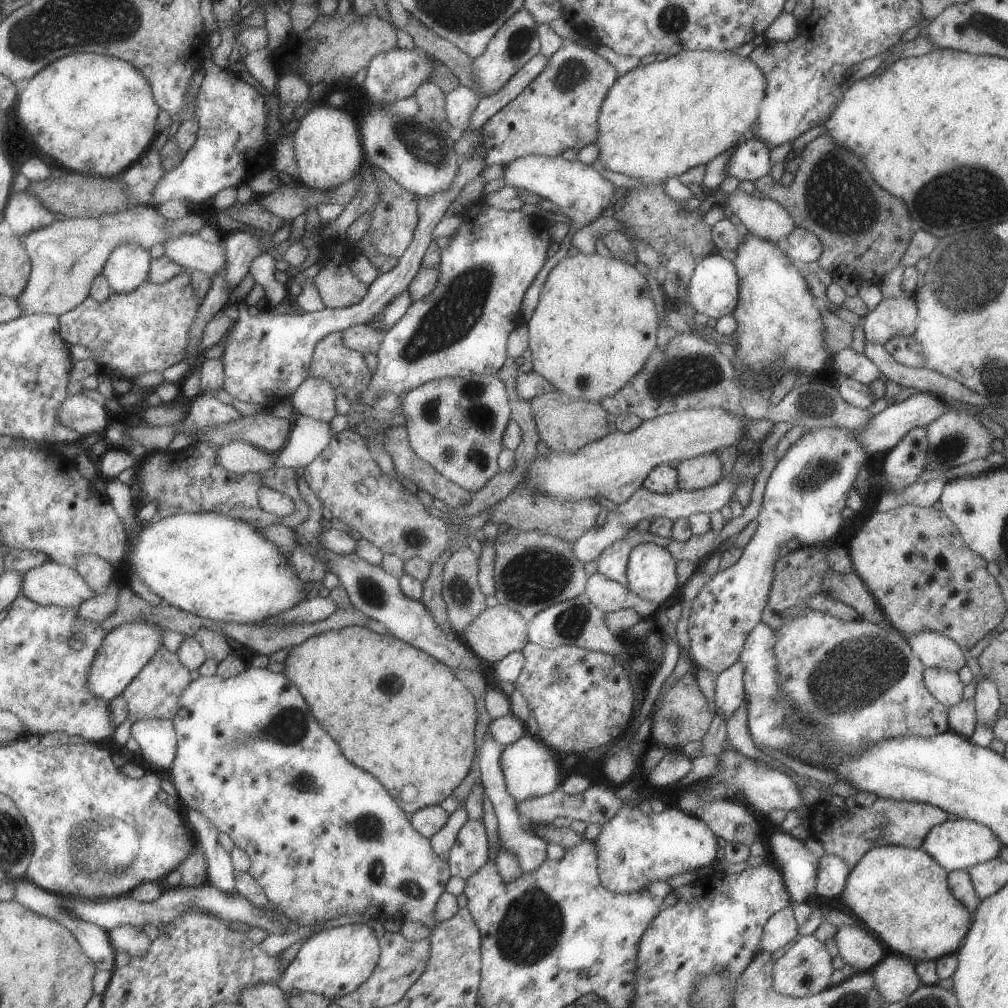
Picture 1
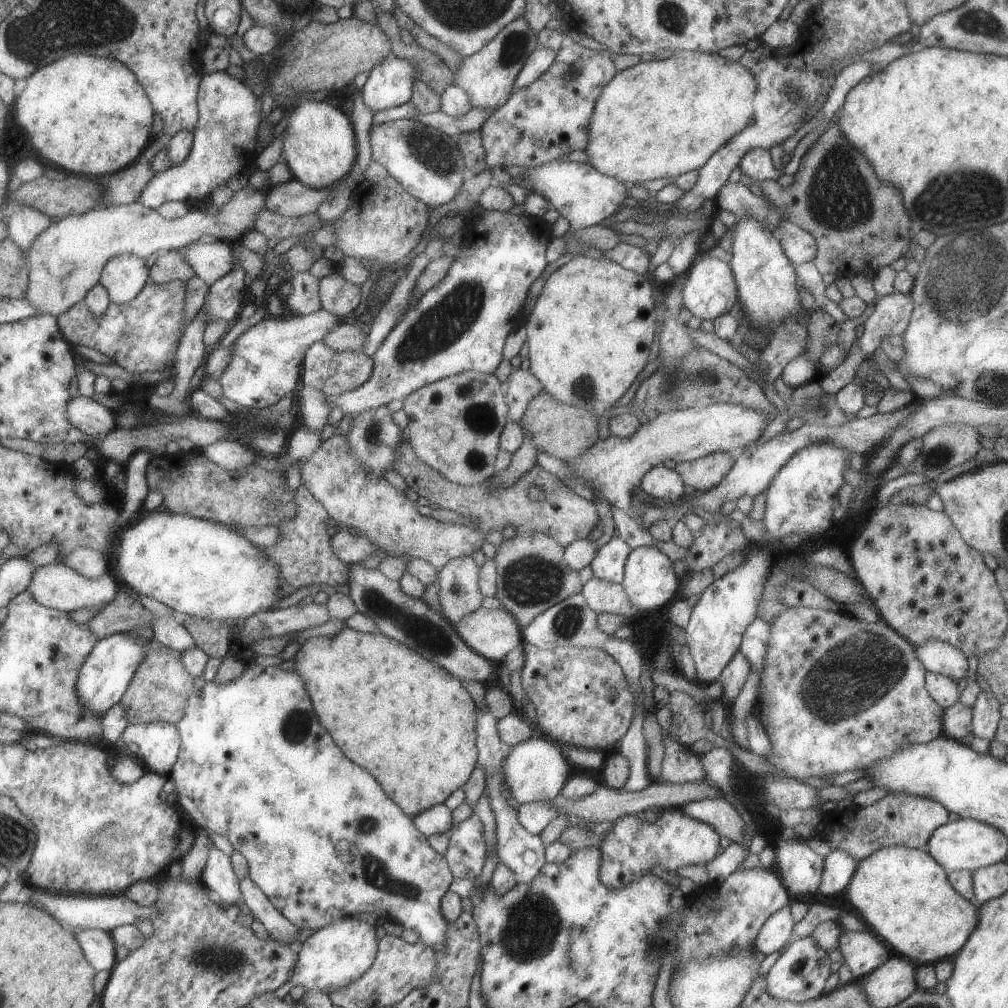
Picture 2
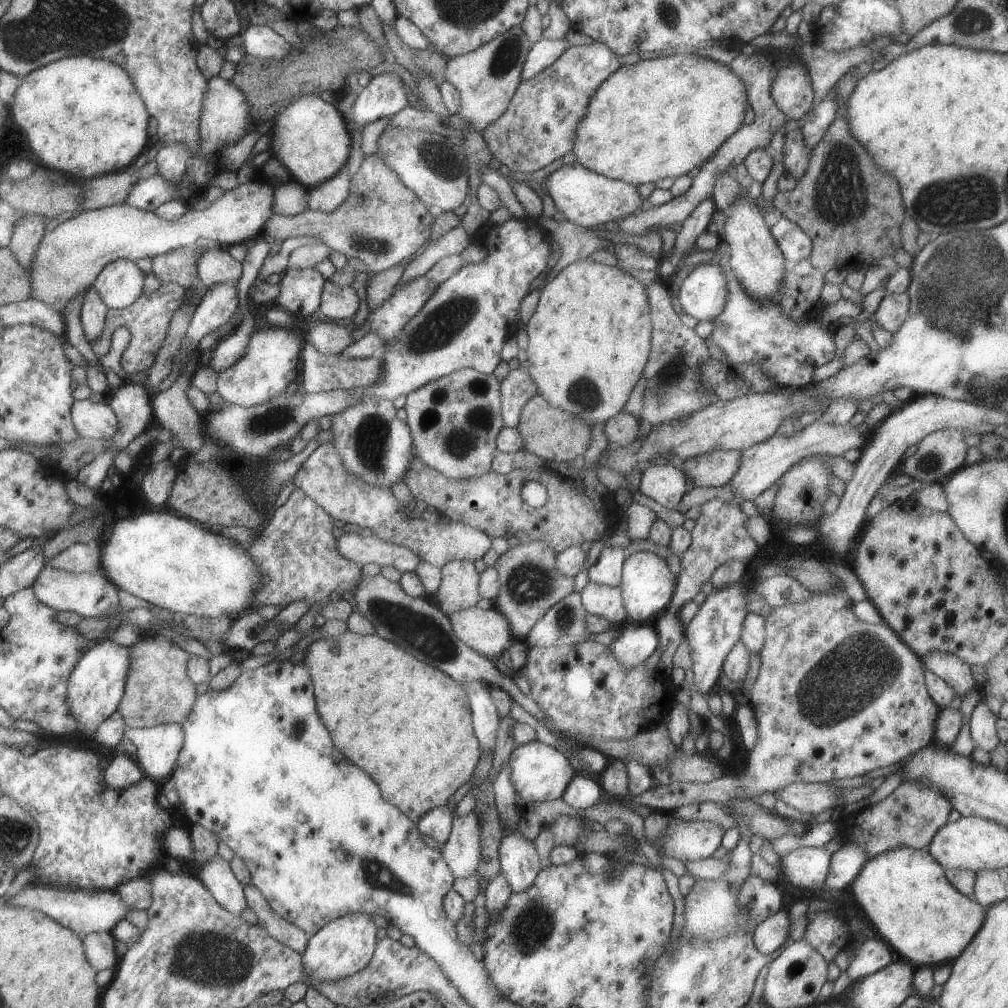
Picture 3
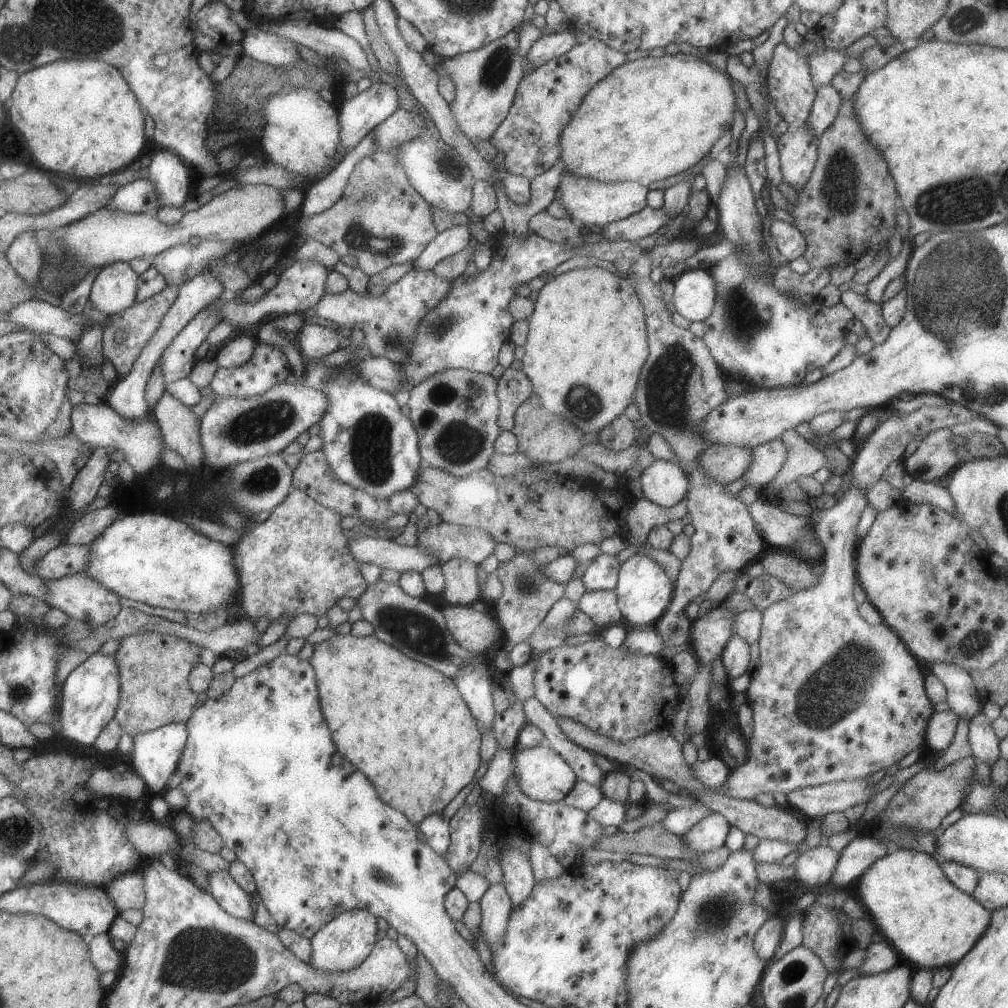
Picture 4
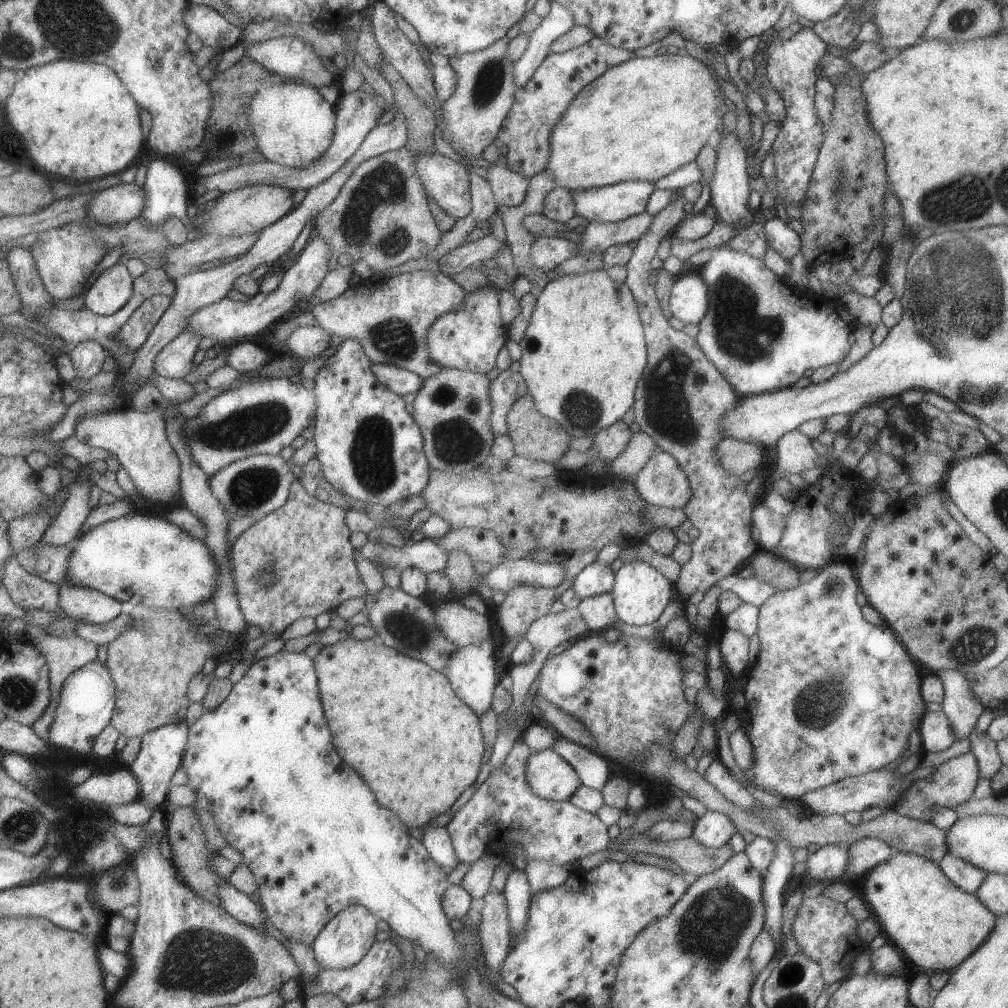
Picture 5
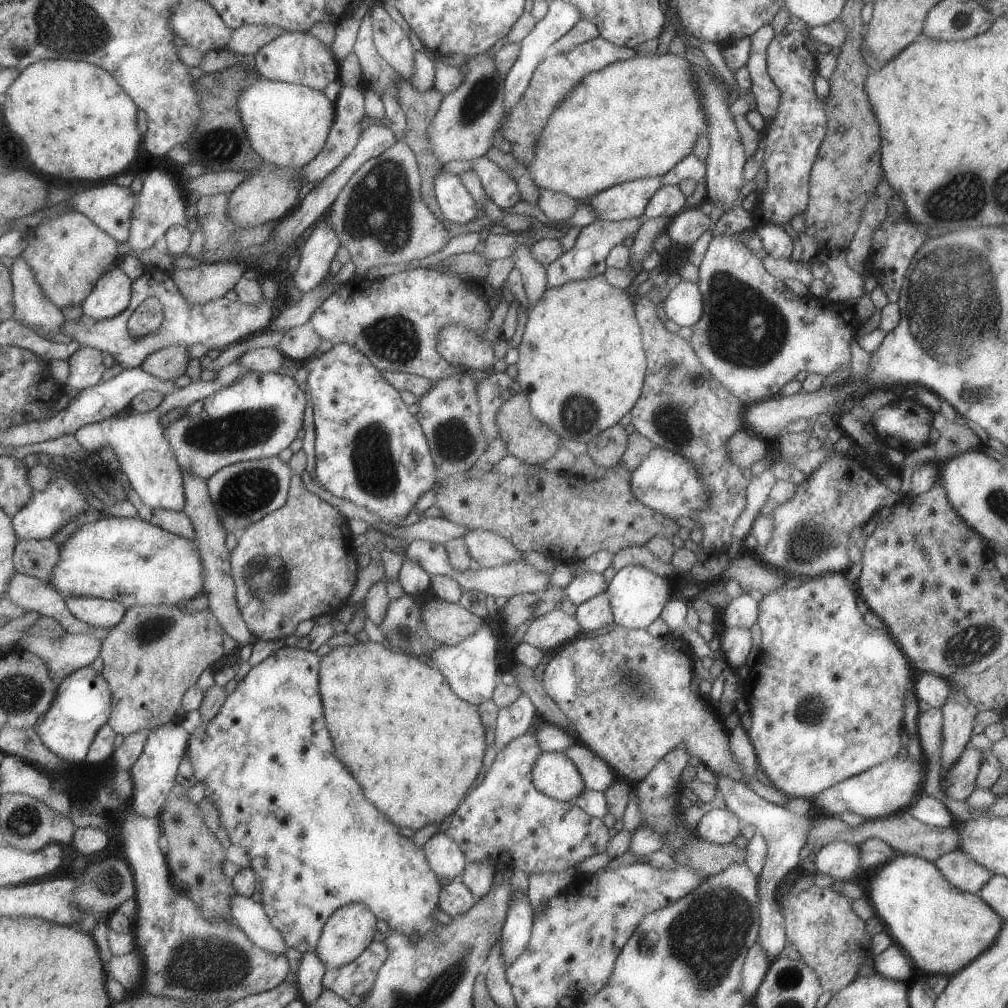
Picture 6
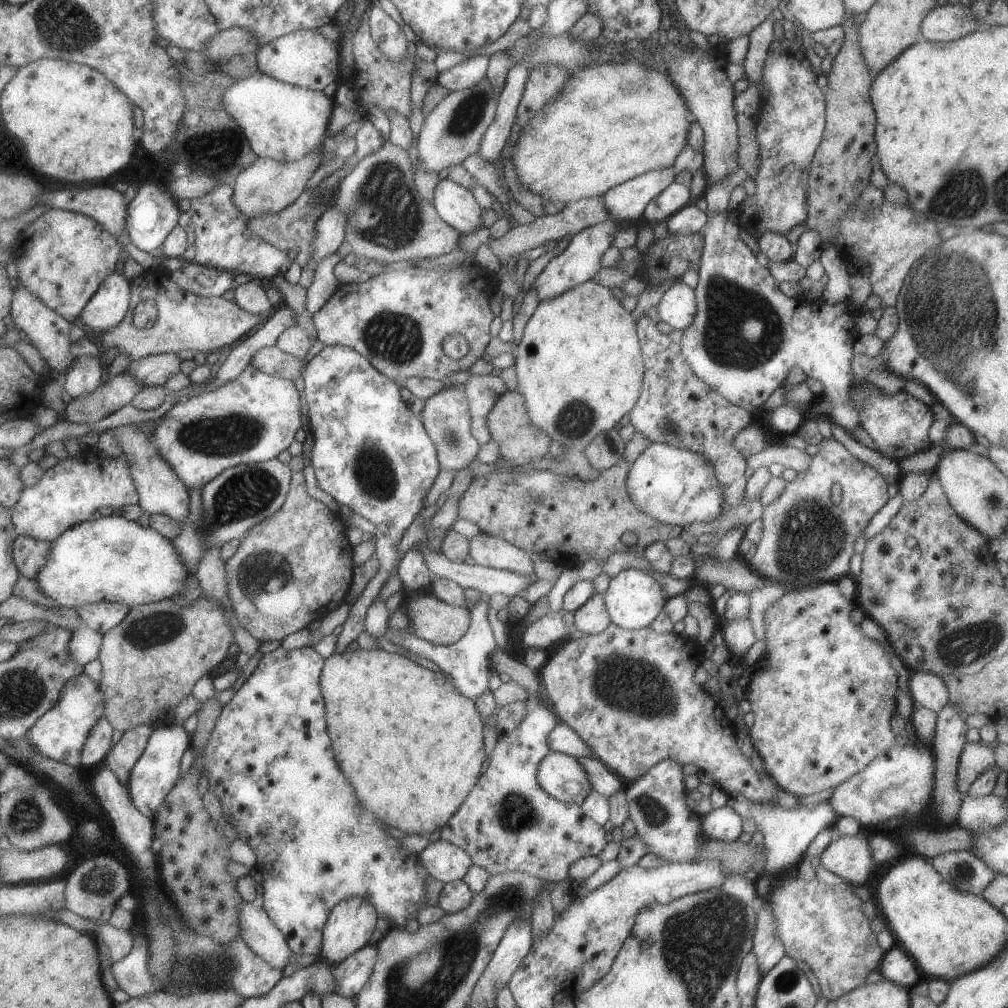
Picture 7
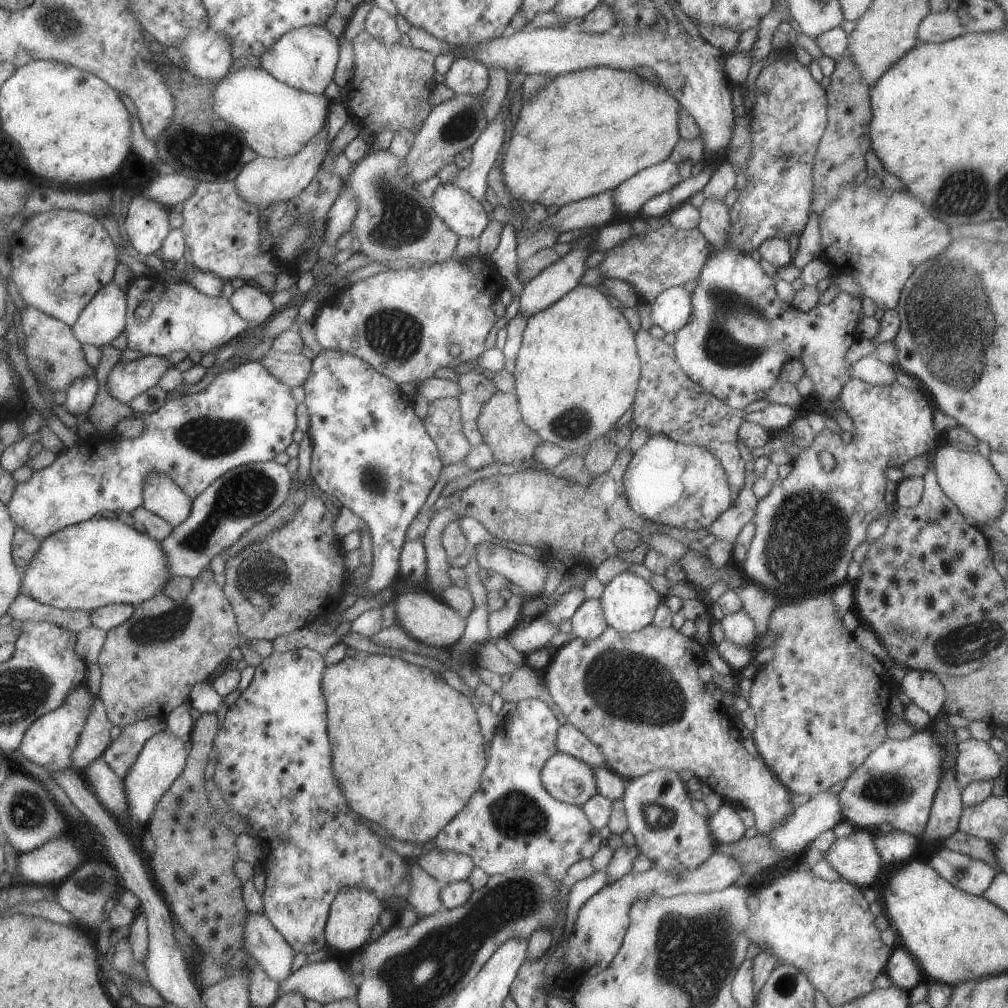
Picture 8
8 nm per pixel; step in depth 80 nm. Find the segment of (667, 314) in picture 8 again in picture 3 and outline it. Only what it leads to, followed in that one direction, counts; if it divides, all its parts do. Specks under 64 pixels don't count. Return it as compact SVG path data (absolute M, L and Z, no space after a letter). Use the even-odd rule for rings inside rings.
M702 263L683 279L676 298L684 314L712 321L723 310L727 295L723 268L718 263Z

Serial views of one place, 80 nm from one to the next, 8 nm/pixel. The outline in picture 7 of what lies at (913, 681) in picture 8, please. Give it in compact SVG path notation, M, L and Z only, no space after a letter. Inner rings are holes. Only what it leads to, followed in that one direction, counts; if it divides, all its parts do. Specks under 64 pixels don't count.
M909 671L908 688L911 699L922 707L939 712L948 702L948 690L942 677L930 672Z

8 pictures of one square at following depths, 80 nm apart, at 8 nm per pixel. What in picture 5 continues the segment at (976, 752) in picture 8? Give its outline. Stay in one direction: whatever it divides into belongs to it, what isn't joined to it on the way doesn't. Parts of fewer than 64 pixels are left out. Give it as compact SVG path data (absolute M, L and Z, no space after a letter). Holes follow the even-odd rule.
M968 751L935 767L935 772L928 778L917 779L907 787L894 802L891 809L910 819L931 823L929 818L933 811L940 808L954 809L958 804L972 797L978 779L976 758Z

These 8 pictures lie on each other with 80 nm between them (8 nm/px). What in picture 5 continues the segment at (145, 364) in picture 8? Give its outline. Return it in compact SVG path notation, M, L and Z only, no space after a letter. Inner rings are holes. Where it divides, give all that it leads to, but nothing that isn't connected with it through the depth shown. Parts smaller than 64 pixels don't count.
M183 329L154 356L153 374L163 378L182 379L192 372L193 354L198 349L199 341L199 335Z

